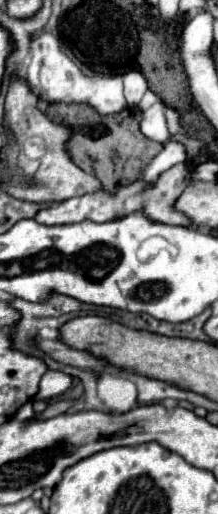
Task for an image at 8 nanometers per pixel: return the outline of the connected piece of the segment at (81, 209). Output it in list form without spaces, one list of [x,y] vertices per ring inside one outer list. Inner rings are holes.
[[[185,162],[169,168],[165,174],[161,174],[161,178],[151,186],[147,188],[145,180],[139,178],[137,182],[133,182],[133,186],[125,186],[125,190],[117,190],[117,194],[105,194],[105,190],[97,190],[92,194],[83,194],[83,196],[77,196],[77,198],[69,198],[65,202],[59,202],[51,208],[45,208],[45,210],[39,210],[35,214],[35,220],[41,222],[41,224],[77,224],[77,222],[83,222],[83,220],[97,220],[97,222],[109,222],[111,220],[117,220],[121,216],[127,216],[127,214],[135,214],[135,212],[141,212],[145,214],[149,220],[155,220],[155,222],[163,222],[163,224],[177,224],[177,226],[191,226],[191,220],[185,218],[185,214],[173,210],[173,196],[179,196],[185,188],[185,178],[189,176],[189,170],[185,166]]]

